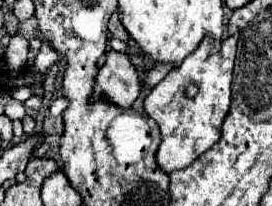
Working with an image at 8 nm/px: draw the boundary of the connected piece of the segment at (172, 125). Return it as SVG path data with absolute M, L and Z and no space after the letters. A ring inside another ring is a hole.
M227 37L217 53L211 39L203 39L203 43L191 55L187 55L177 69L169 71L169 75L145 97L143 109L159 125L161 131L157 165L163 173L173 173L177 169L189 167L199 155L209 151L221 139L221 125L225 115L229 113L231 103L231 73L235 49L235 37ZM189 81L195 81L199 85L199 93L193 99L187 99L185 95Z

